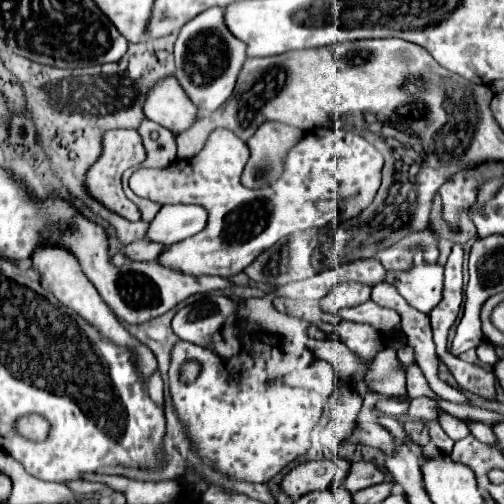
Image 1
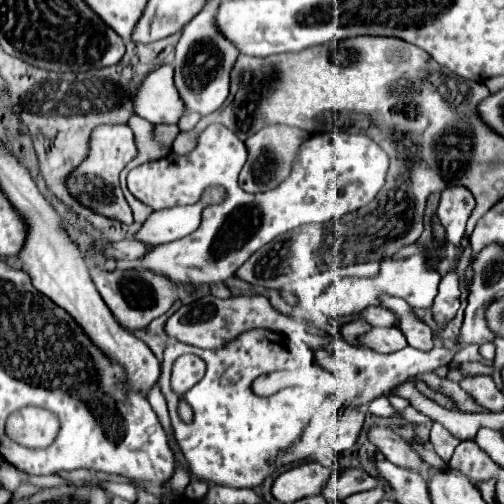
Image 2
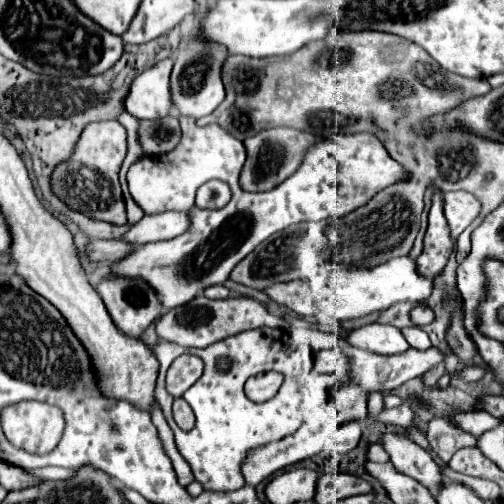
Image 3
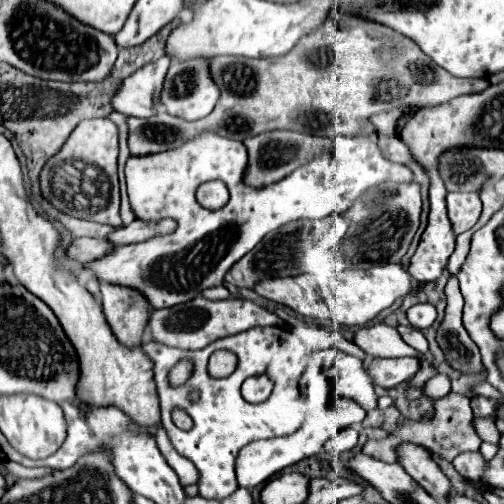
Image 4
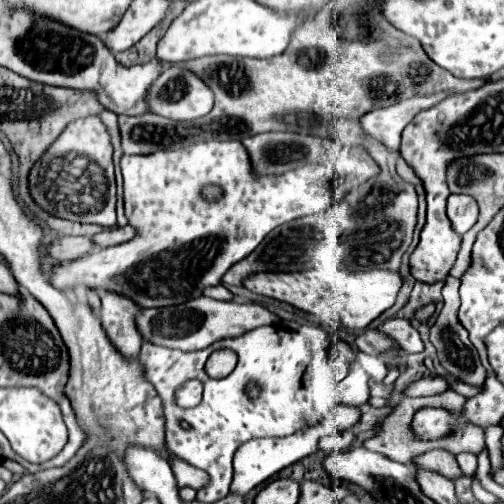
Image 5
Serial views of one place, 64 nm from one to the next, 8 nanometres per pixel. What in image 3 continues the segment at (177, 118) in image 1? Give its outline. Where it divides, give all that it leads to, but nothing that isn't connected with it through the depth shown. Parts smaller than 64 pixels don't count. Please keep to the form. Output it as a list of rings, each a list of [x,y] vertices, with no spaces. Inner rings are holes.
[[[162,60],[152,68],[139,73],[130,86],[130,94],[124,102],[126,112],[140,120],[160,120],[174,116],[170,94],[172,60]]]

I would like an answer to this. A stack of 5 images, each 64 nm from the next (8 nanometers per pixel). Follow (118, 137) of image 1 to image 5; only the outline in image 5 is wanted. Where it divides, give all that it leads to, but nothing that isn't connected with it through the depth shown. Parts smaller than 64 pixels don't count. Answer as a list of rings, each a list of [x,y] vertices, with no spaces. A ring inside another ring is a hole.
[[[98,116],[80,118],[68,124],[50,150],[34,164],[30,172],[30,190],[34,200],[54,216],[116,226],[116,178],[112,162],[112,142],[108,128]]]

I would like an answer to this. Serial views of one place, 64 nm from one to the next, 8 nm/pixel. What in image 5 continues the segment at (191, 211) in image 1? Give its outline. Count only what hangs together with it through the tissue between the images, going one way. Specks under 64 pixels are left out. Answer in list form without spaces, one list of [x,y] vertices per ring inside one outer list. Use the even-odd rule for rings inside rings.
[[[130,224],[124,226],[124,228],[108,228],[100,234],[94,236],[94,242],[96,246],[100,248],[106,248],[106,246],[116,246],[116,244],[122,244],[122,242],[128,242],[136,236],[136,228],[132,228]]]

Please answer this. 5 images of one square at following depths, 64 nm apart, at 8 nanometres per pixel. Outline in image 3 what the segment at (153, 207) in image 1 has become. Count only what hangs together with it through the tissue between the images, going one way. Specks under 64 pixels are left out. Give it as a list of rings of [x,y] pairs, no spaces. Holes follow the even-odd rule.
[[[128,190],[124,192],[124,200],[126,200],[126,210],[128,210],[128,220],[130,220],[130,224],[140,222],[142,216],[144,216],[144,210],[142,210],[134,200],[132,200],[132,196],[130,196]]]

